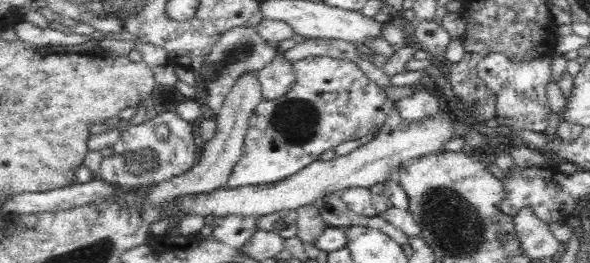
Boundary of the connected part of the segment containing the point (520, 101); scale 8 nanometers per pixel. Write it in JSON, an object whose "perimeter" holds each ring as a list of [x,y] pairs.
{"perimeter":[[[553,51],[549,55],[513,62],[505,54],[490,53],[477,63],[478,77],[497,98],[495,118],[499,125],[537,133],[548,128],[552,110],[548,107],[547,87],[552,80],[551,56],[555,54],[559,53]]]}

